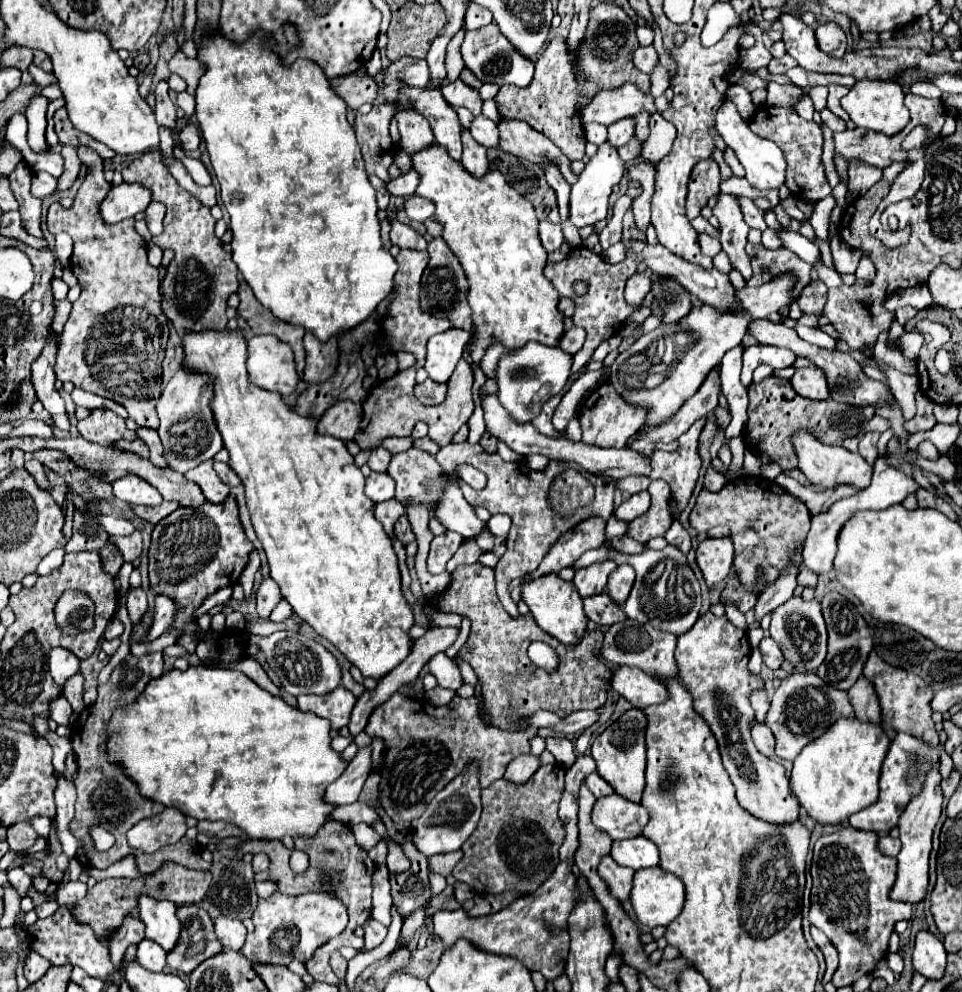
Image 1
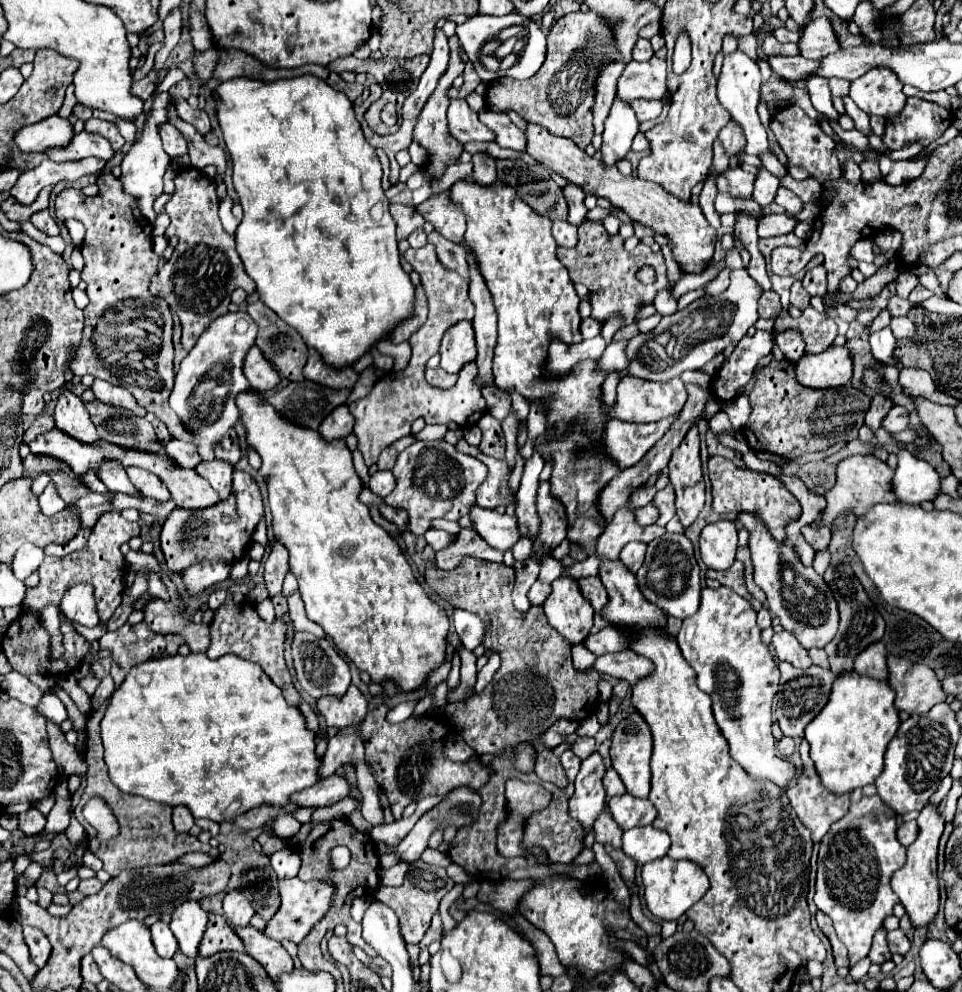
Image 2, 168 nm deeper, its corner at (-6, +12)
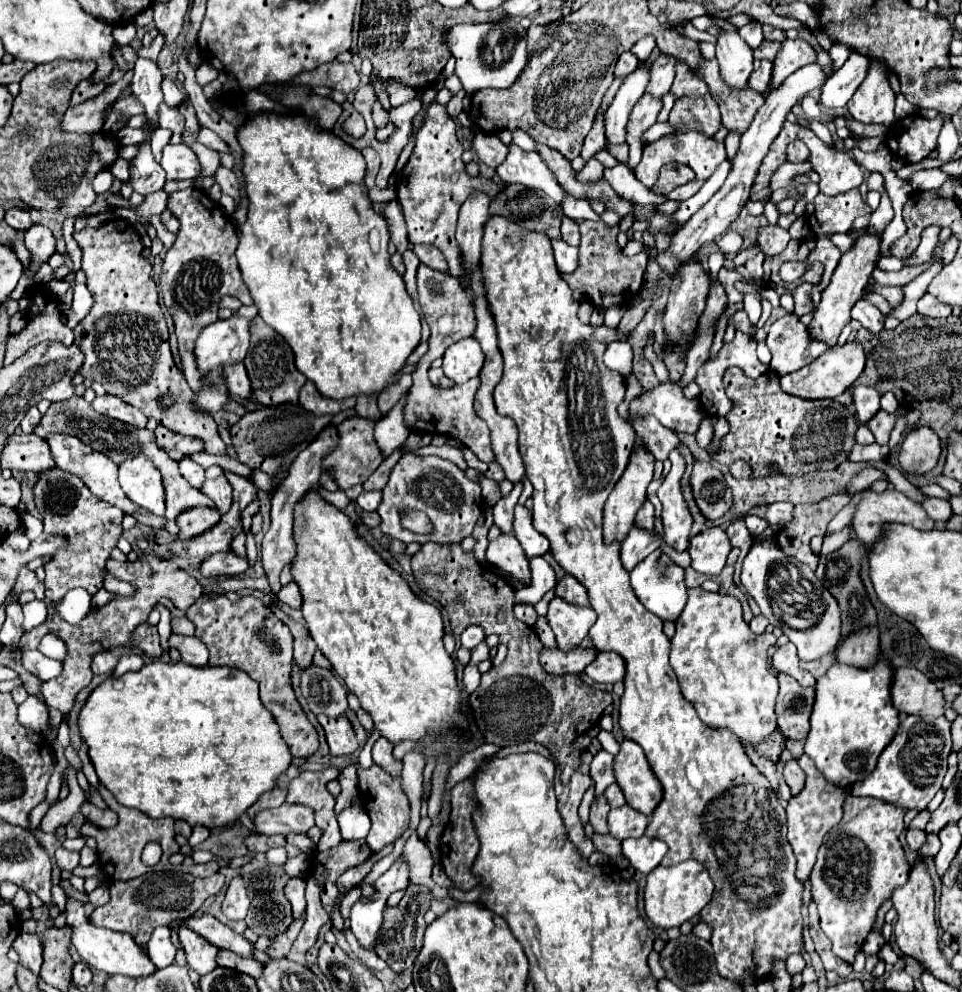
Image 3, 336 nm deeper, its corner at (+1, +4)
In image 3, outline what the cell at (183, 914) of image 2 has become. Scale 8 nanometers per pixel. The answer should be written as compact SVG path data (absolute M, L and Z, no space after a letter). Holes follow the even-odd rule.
M180 929L178 931L180 935L180 943L182 943L182 949L186 951L186 959L188 959L188 965L204 975L204 973L210 973L212 969L218 967L216 963L216 953L218 953L218 947L210 945L208 941L204 941L204 937L198 937L194 931L190 929Z

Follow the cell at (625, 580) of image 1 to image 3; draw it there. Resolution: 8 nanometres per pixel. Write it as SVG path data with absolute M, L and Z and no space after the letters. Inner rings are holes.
M634 525L626 539L622 541L622 551L620 551L620 557L622 557L622 563L628 571L632 571L642 559L646 559L652 551L656 551L660 547L660 541L646 529Z

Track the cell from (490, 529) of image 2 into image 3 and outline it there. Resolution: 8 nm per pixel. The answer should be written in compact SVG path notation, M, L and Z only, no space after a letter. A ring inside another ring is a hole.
M500 535L496 541L488 545L486 551L488 561L502 569L504 573L512 575L524 585L530 585L530 561L520 545L520 541L514 535Z

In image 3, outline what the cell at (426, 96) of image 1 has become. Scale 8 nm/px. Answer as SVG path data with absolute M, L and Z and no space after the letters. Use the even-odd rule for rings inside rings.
M476 133L472 145L474 145L474 151L476 151L478 159L492 169L496 169L508 155L508 147L498 139L498 135Z

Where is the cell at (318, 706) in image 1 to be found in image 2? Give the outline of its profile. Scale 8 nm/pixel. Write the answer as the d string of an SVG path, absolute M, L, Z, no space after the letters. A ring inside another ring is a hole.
M351 685L343 697L321 697L317 701L317 709L329 727L341 729L363 719L367 713L367 699L355 685Z

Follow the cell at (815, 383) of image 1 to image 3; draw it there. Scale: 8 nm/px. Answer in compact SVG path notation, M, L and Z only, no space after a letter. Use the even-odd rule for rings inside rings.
M850 341L850 343L828 349L828 353L822 353L816 361L802 367L800 371L784 375L780 379L780 385L788 395L794 395L794 397L834 399L834 397L842 395L860 377L860 373L864 371L864 365L866 365L866 355L864 355L862 345L858 341Z

